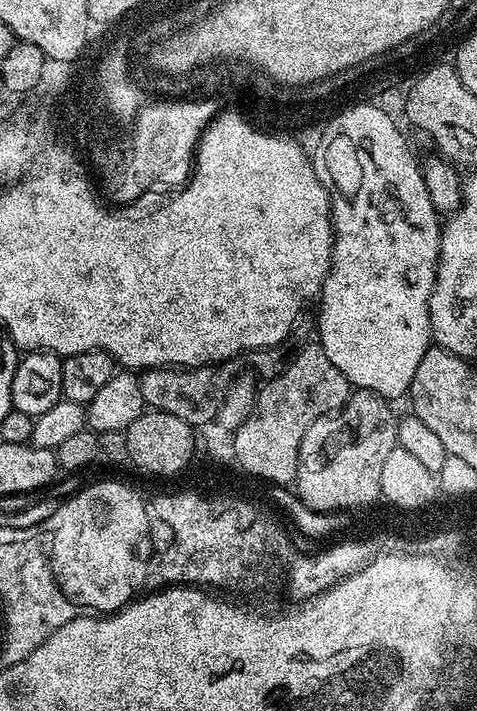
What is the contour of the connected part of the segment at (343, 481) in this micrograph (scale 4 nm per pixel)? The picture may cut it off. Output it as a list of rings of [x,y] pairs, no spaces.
[[[356,390],[349,395],[347,402],[339,412],[334,412],[326,416],[321,416],[319,420],[315,420],[310,426],[310,430],[306,430],[306,438],[302,438],[302,446],[300,447],[300,457],[298,458],[298,470],[294,481],[294,491],[300,497],[300,500],[306,506],[318,512],[347,512],[349,510],[357,510],[356,508],[368,508],[375,500],[381,499],[380,491],[382,490],[382,465],[386,463],[386,458],[390,454],[390,450],[397,448],[396,442],[396,425],[398,416],[392,413],[393,405],[385,400],[376,392],[366,392]]]

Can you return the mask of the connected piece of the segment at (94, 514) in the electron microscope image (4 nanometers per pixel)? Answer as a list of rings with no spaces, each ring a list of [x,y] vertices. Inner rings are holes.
[[[100,480],[53,510],[50,526],[52,573],[68,602],[77,609],[87,610],[92,614],[111,614],[137,599],[132,586],[128,584],[128,554],[132,554],[132,548],[138,542],[136,530],[140,530],[140,536],[144,534],[144,528],[140,528],[138,490],[120,480]]]

